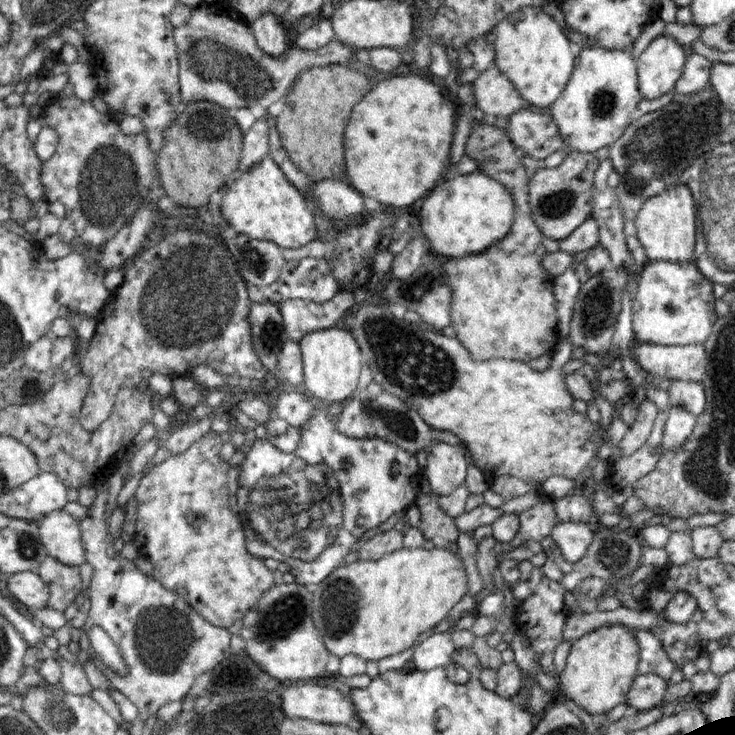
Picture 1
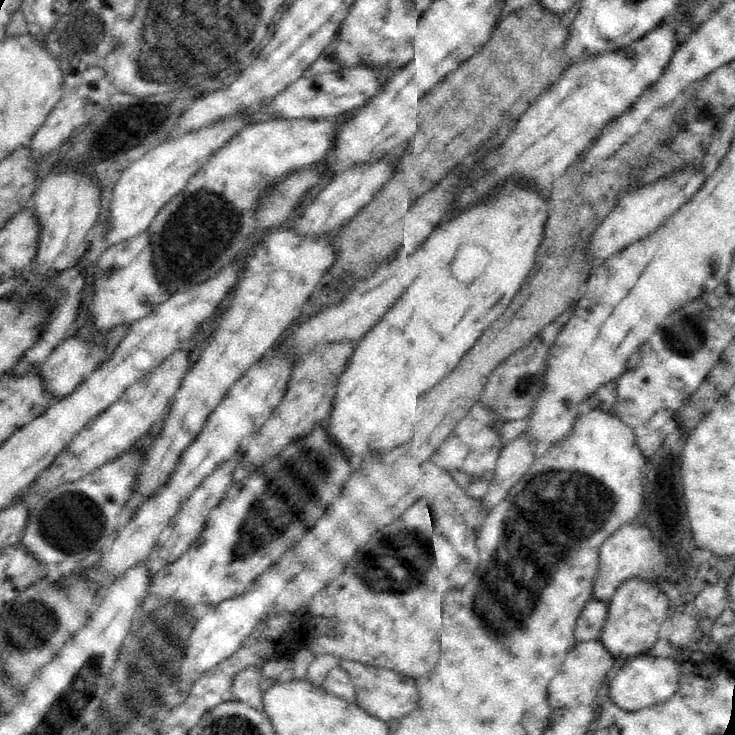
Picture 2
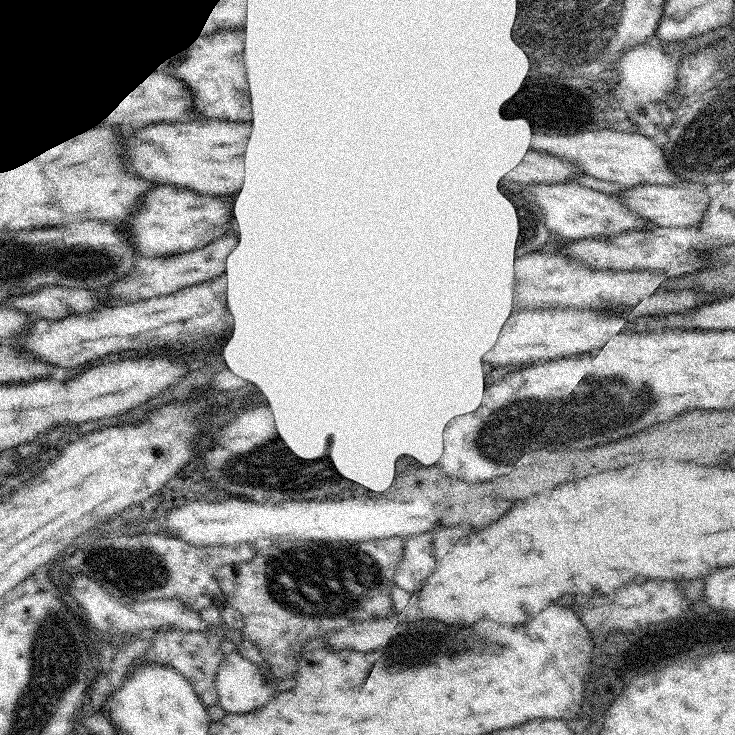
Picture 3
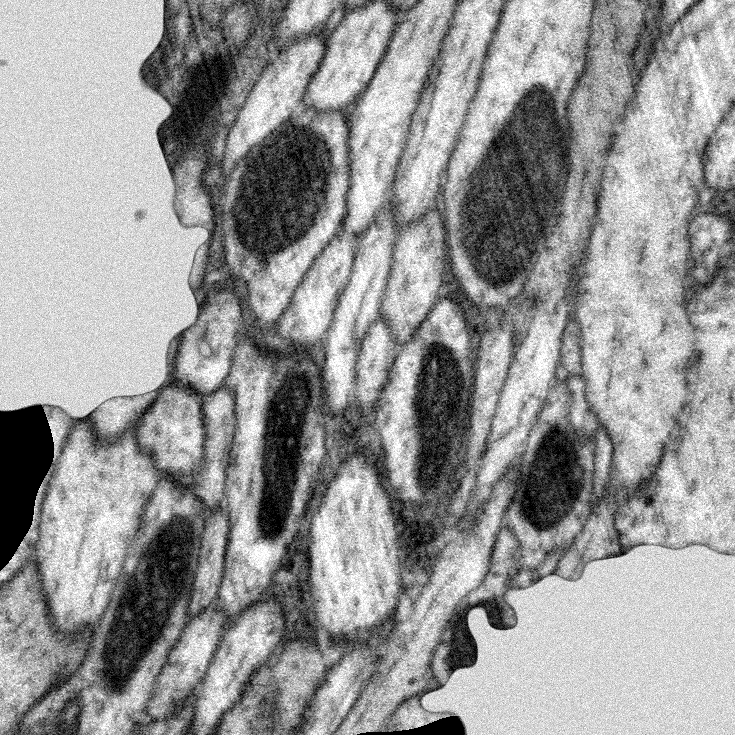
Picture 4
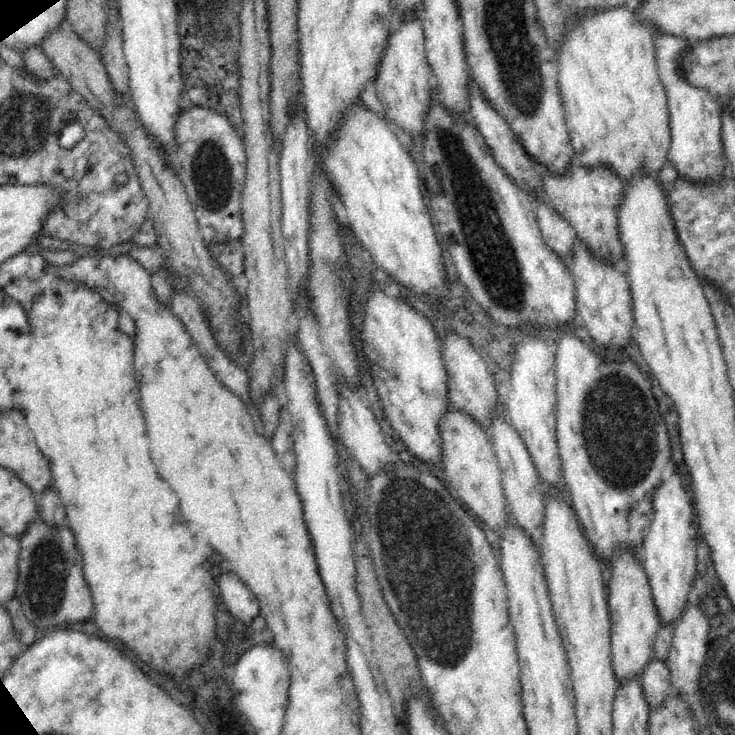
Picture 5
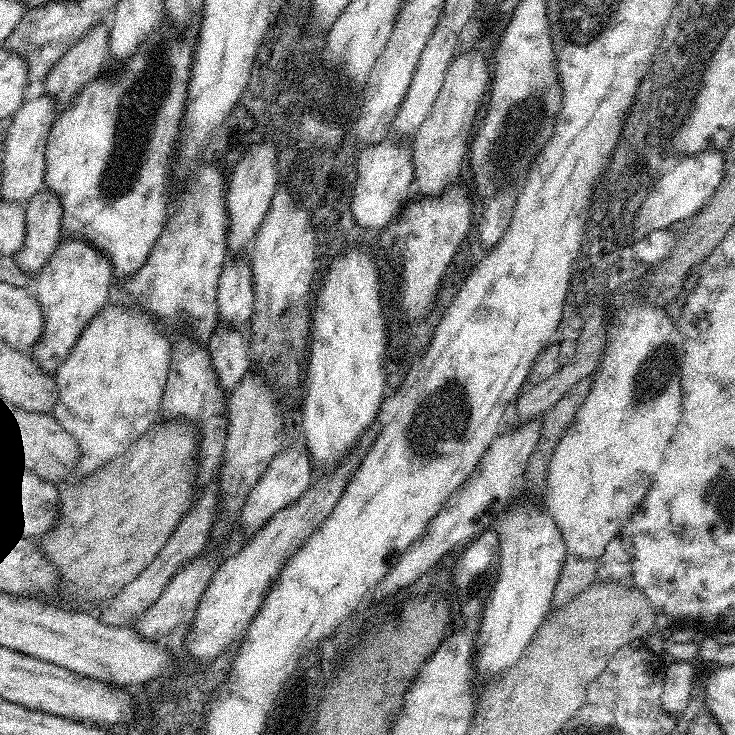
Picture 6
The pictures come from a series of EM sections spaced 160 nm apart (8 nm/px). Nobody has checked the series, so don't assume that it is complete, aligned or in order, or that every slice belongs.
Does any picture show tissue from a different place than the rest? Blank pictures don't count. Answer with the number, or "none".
1

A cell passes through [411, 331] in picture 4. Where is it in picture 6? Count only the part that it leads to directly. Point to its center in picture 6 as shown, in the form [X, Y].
[439, 148]

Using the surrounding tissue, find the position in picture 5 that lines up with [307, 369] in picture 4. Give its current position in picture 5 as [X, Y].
[497, 286]

